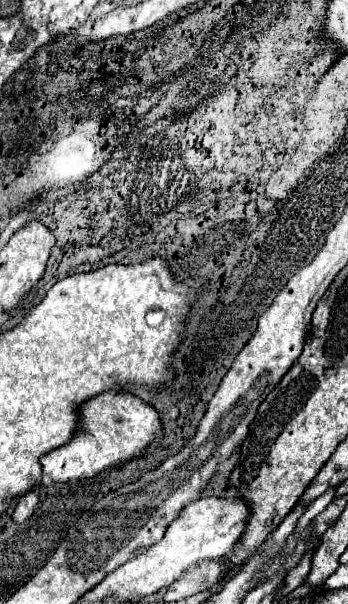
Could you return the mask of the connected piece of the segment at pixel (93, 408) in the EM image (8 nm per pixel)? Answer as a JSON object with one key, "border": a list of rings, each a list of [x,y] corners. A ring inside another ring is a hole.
{"border":[[[107,391],[77,407],[77,427],[71,443],[65,443],[39,459],[43,475],[53,481],[79,481],[93,477],[113,465],[125,463],[129,457],[155,447],[163,439],[159,415],[139,397],[121,391]]]}

